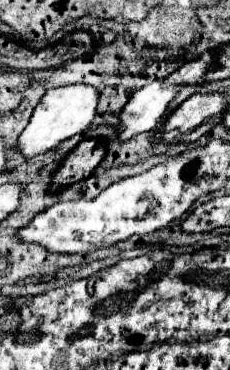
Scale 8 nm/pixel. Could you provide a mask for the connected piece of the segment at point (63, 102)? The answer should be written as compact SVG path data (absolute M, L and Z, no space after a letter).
M68 85L68 87L56 87L46 91L46 95L40 99L40 103L32 113L30 123L20 133L16 151L20 151L24 159L36 157L50 149L56 149L64 139L84 133L96 115L96 105L98 105L98 91L90 85Z

